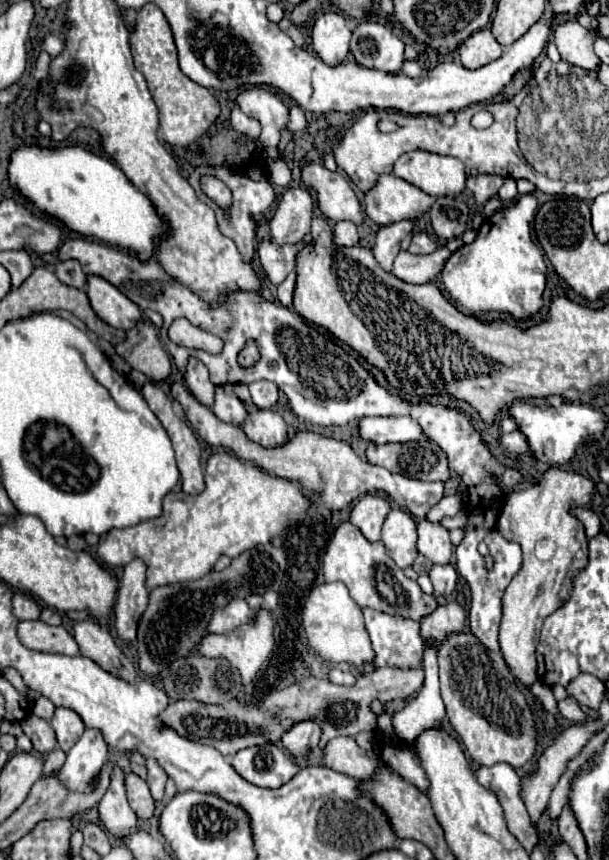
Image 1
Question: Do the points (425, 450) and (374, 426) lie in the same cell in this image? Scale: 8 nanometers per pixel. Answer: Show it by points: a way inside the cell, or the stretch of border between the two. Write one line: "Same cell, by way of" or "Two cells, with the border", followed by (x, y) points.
Two cells, with the border (365, 443), (406, 443), (409, 441), (420, 441), (422, 438), (425, 437)

